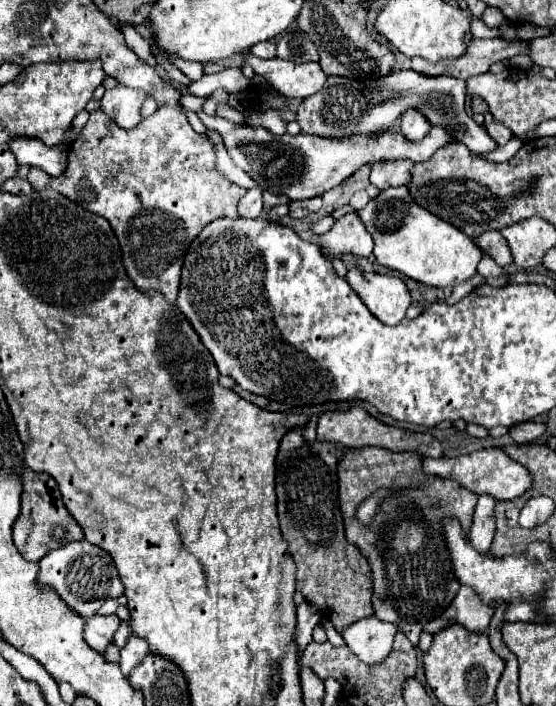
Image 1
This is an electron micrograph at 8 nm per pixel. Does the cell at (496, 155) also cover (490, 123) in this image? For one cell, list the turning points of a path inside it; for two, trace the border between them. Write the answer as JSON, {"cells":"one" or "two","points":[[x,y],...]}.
{"cells":"two","points":[[497,146],[506,145],[506,143],[508,143],[508,141],[510,141],[510,139],[514,137]]}

